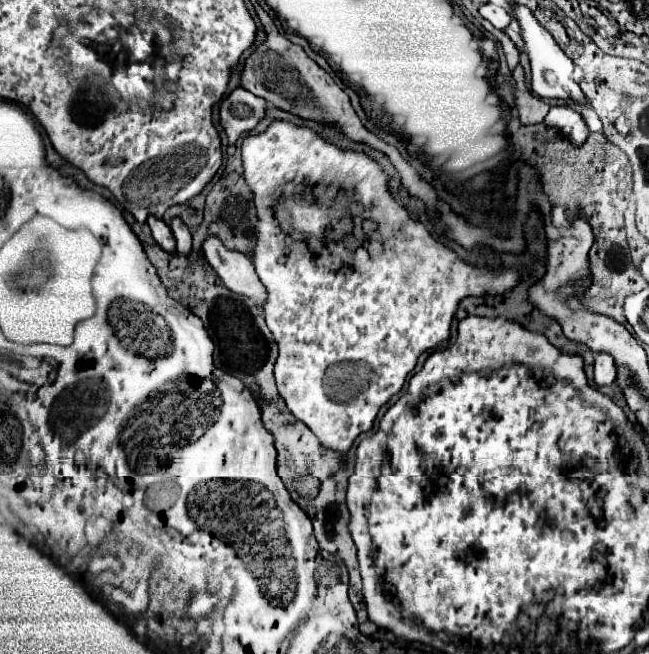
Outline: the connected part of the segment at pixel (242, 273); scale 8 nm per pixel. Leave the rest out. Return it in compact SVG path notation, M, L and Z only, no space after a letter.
M209 237L203 243L203 255L215 273L223 279L225 287L237 295L251 297L255 305L263 311L265 305L265 285L261 285L253 261L239 251L231 251L221 245L217 237Z

